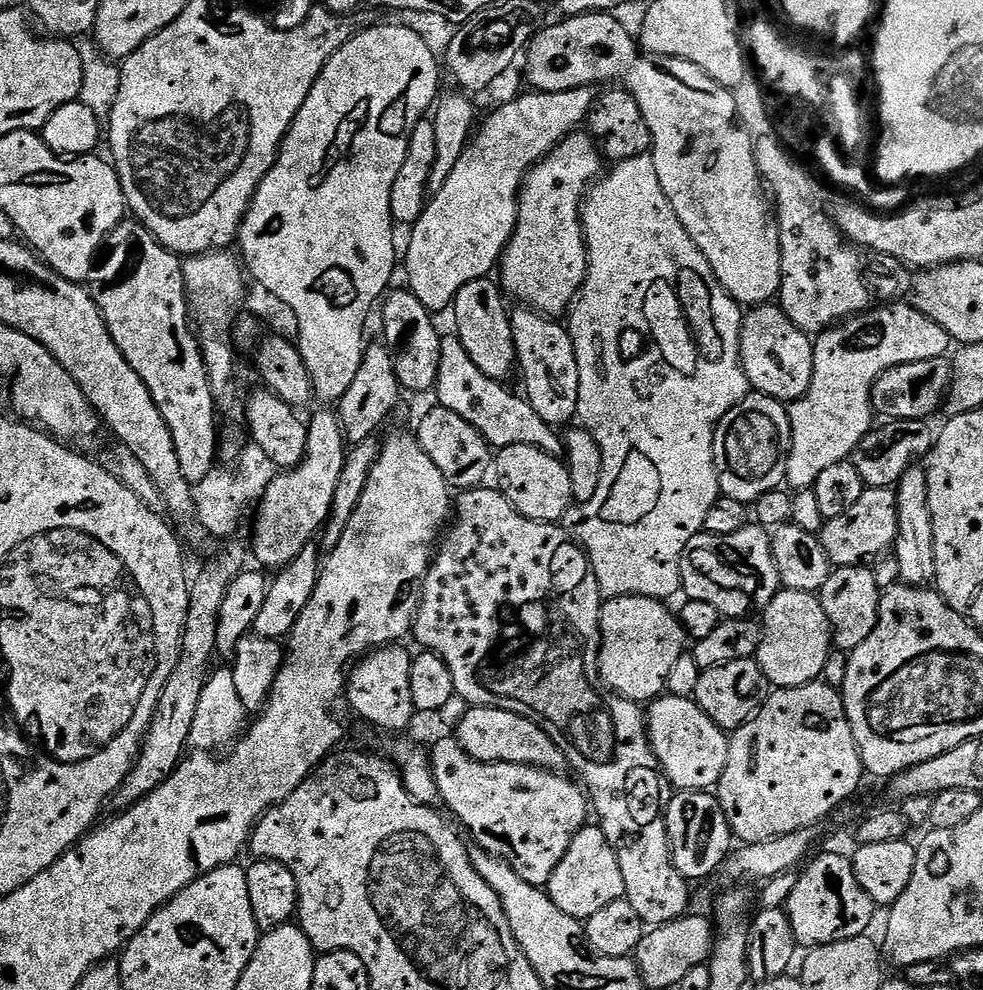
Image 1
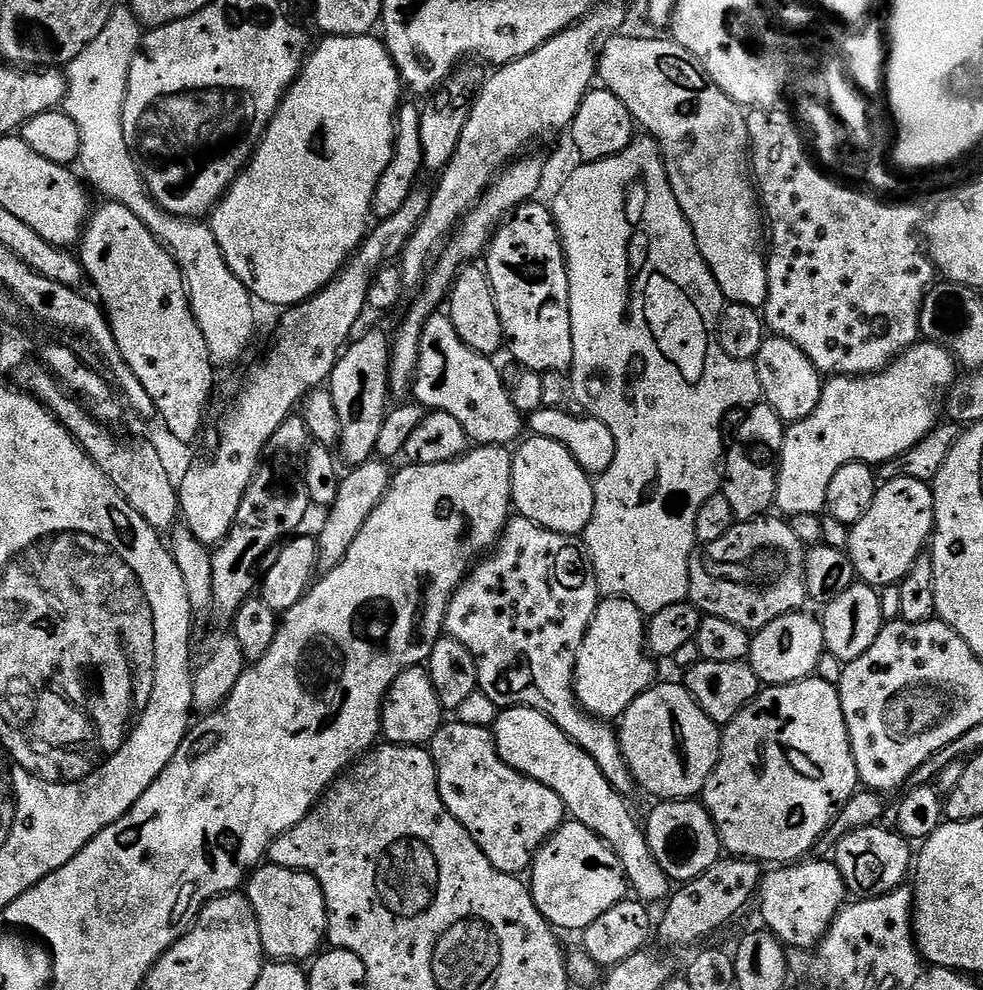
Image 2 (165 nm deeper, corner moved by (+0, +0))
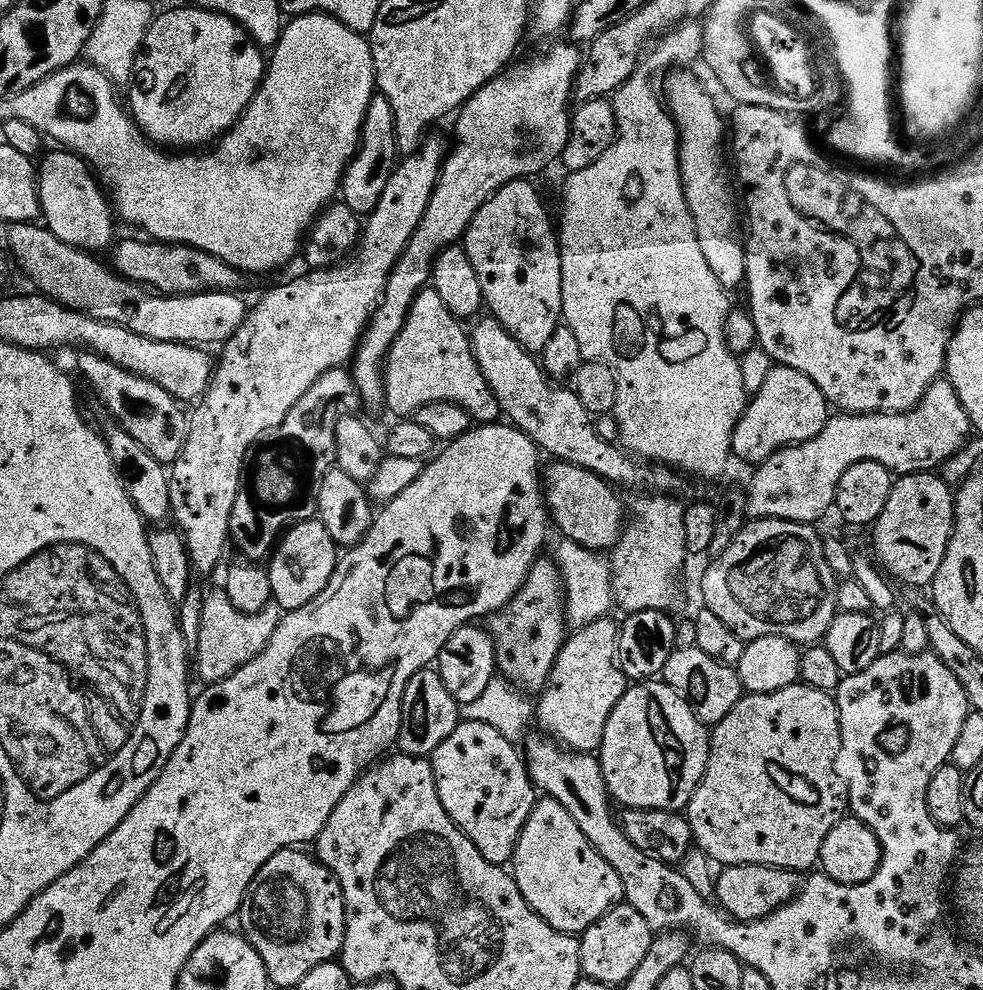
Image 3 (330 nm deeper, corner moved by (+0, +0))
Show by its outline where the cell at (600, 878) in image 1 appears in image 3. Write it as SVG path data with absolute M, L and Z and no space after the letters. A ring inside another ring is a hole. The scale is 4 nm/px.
M551 798L537 799L518 838L516 855L510 861L510 872L518 890L522 890L522 898L526 898L528 905L559 932L583 934L590 926L594 926L594 922L601 920L610 909L624 900L622 878L618 878L614 866L610 866L610 862L606 862L606 858L602 858L602 854L598 854L598 850L590 846L586 834L578 830L578 822L574 822L566 809Z

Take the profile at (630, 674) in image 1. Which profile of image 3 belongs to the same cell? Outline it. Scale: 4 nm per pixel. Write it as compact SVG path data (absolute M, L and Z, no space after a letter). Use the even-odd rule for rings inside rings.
M612 618L577 628L564 641L548 684L538 696L538 724L563 747L592 754L604 741L606 722L610 722L614 706L618 706L630 687L628 677L620 668L619 654L620 630Z

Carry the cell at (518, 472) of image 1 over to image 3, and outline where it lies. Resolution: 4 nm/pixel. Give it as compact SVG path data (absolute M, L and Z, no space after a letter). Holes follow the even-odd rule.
M552 462L542 476L544 499L551 519L560 527L560 536L578 542L592 552L607 553L615 548L626 527L626 504L620 501L615 487L582 466ZM625 512L625 516L624 516Z

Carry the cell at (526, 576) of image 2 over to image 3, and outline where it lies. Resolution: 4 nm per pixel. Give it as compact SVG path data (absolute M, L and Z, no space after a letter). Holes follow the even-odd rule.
M541 558L528 572L526 582L505 608L490 616L490 631L496 644L496 667L503 679L528 694L543 692L554 670L554 662L570 635L564 577L552 558Z

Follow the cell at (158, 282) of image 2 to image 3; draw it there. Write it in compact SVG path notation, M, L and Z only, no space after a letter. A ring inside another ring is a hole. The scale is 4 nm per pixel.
M67 150L56 151L60 152L45 151L38 160L40 211L43 223L55 236L62 238L62 242L80 249L81 252L100 254L103 248L111 249L117 239L118 220L97 173L87 160L83 160L76 153Z

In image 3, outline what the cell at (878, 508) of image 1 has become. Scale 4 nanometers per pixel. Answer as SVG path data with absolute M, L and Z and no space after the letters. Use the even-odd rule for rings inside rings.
M916 472L912 476L901 476L893 483L890 499L886 501L886 510L882 510L882 514L871 529L871 532L873 531L872 542L876 546L875 557L879 565L894 580L895 578L901 580L902 583L909 584L912 588L927 589L938 574L938 566L942 566L942 558L946 558L946 550L950 546L952 528L955 525L954 492L940 475L932 472Z

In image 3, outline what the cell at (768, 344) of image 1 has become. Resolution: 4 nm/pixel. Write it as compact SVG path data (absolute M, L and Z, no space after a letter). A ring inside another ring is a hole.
M772 366L765 374L760 389L757 392L755 389L748 409L732 435L735 459L745 460L746 463L752 464L751 466L759 466L778 450L789 448L791 444L810 442L810 438L822 434L829 415L828 400L822 394L822 390L818 390L818 386L814 386L814 382L806 378L806 374L798 374L798 370Z

